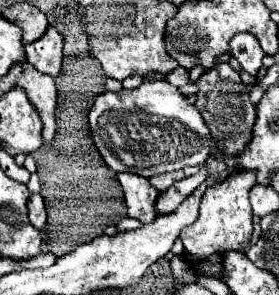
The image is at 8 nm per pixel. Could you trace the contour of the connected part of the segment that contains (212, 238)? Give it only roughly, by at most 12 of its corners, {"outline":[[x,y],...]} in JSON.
{"outline":[[256,174],[206,190],[182,230],[188,264],[222,278],[226,252],[252,238]]}

